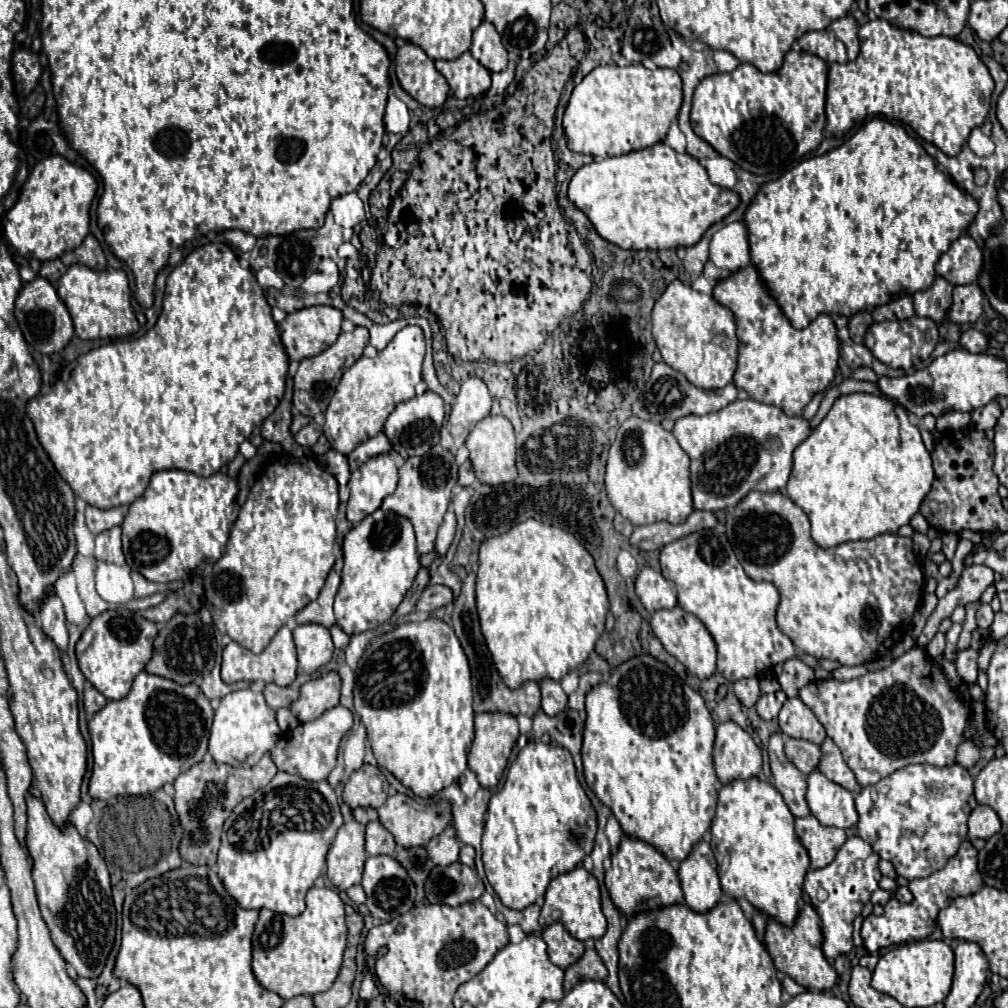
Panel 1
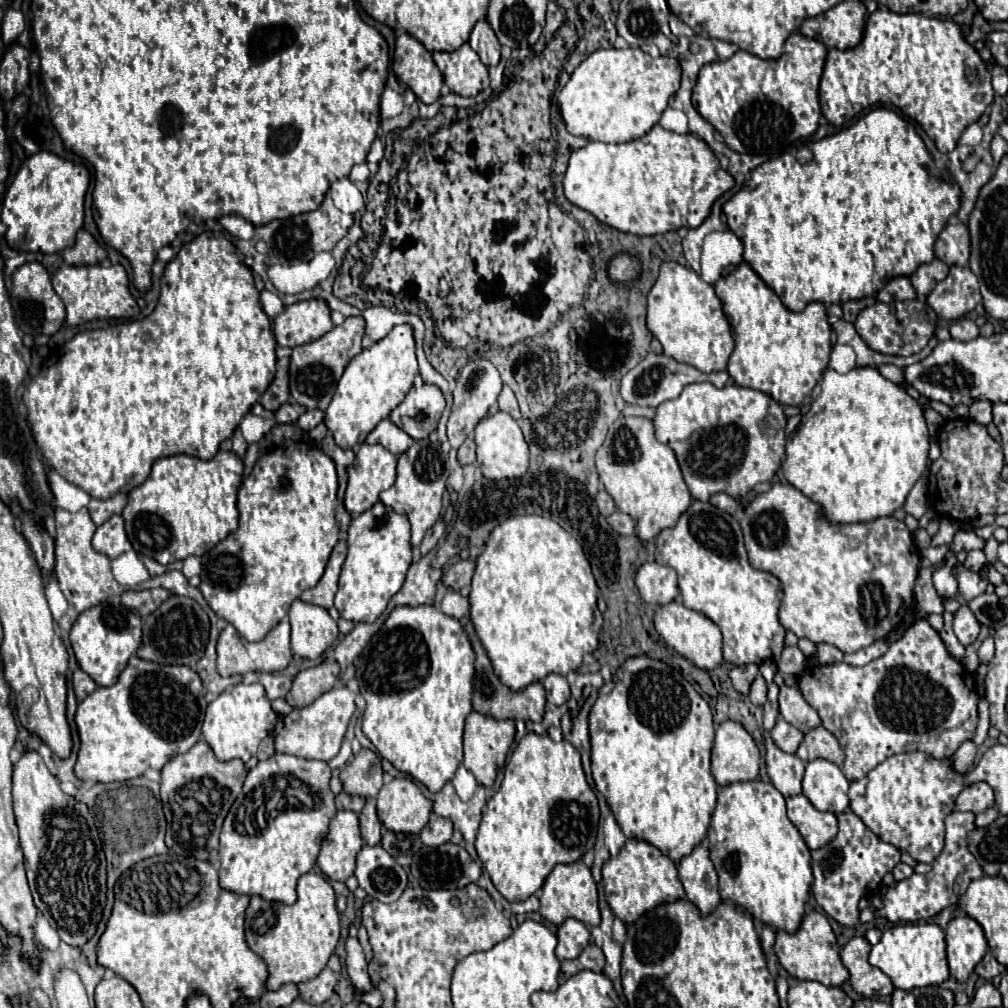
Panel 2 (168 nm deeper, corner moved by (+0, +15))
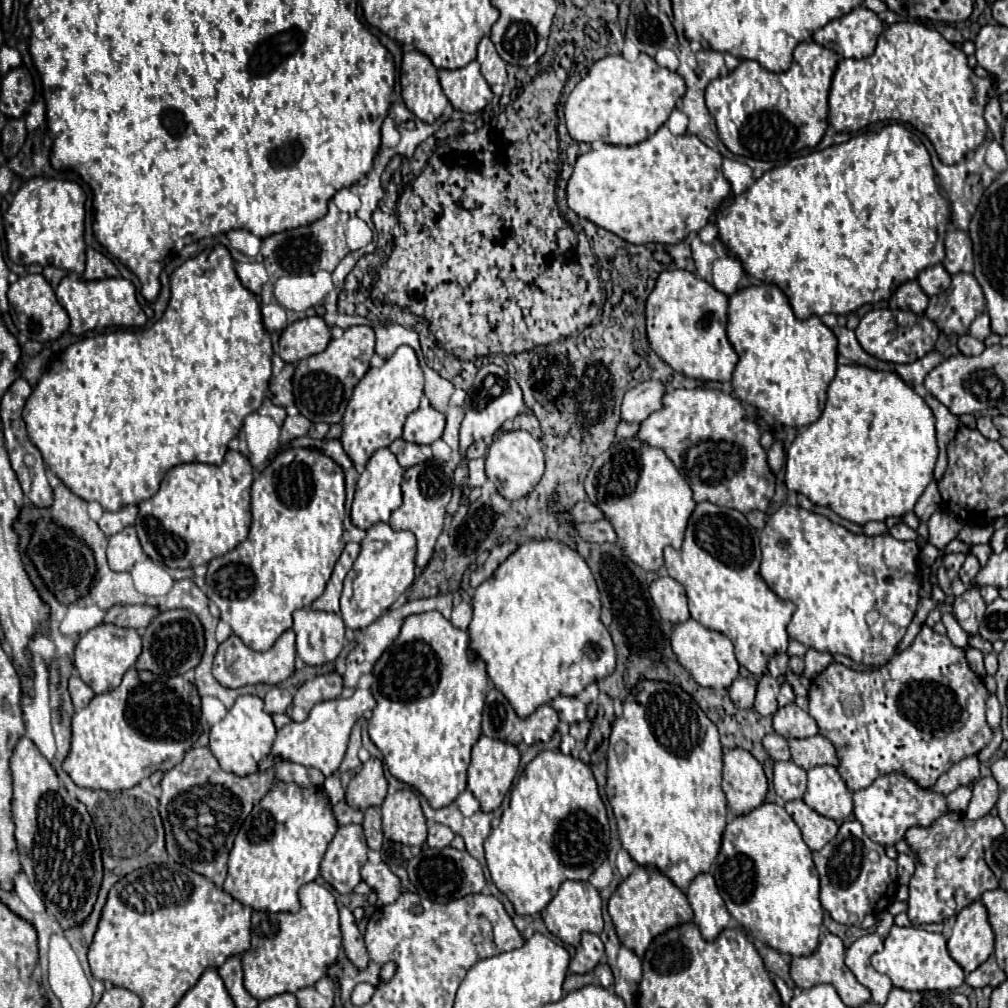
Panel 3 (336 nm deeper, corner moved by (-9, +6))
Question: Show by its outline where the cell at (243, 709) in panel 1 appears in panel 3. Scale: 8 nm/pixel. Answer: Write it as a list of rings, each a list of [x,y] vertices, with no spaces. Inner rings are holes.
[[[247,694],[247,696],[239,696],[235,700],[235,704],[229,708],[227,716],[221,718],[211,728],[209,748],[215,754],[215,758],[219,760],[219,766],[223,770],[233,772],[237,776],[249,776],[249,774],[257,772],[259,760],[263,760],[265,756],[271,754],[275,734],[277,734],[277,728],[275,728],[273,716],[265,712],[263,700],[259,696]]]

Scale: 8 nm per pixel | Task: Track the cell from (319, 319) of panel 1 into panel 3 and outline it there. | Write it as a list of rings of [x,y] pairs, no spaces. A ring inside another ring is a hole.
[[[321,316],[295,320],[289,324],[279,340],[279,356],[285,362],[297,364],[299,360],[319,354],[331,342],[331,328]]]

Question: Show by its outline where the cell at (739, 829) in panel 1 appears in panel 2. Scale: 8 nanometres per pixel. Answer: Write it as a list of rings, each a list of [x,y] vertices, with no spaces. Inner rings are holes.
[[[756,779],[746,783],[732,783],[720,789],[708,829],[708,849],[718,873],[722,899],[732,899],[734,903],[742,905],[752,915],[752,919],[758,919],[768,927],[782,929],[786,933],[798,931],[814,881],[810,869],[810,849],[806,847],[798,829],[790,823],[784,797],[772,783],[762,783],[760,779]]]

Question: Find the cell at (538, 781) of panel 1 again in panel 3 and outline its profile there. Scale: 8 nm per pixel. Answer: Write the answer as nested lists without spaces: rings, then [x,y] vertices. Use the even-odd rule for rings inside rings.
[[[543,750],[521,772],[511,790],[509,808],[503,810],[501,822],[491,830],[484,843],[487,868],[495,886],[509,898],[517,914],[537,914],[557,894],[565,880],[587,880],[591,872],[607,858],[609,848],[609,822],[605,804],[599,796],[597,782],[591,768],[559,750]]]

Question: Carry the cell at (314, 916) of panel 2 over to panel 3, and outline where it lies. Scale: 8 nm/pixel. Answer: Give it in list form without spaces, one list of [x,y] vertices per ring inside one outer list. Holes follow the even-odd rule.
[[[309,882],[299,890],[301,910],[297,914],[291,912],[253,912],[251,920],[251,950],[243,954],[243,972],[245,972],[245,988],[247,992],[257,998],[259,1002],[269,1000],[283,992],[297,992],[301,988],[313,986],[317,980],[327,976],[327,970],[331,964],[337,962],[343,936],[341,936],[341,924],[339,924],[339,912],[335,896],[321,886],[319,882]]]

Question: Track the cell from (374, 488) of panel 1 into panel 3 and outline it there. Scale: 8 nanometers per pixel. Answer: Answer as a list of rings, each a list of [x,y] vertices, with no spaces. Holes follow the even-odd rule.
[[[381,448],[369,458],[363,474],[357,480],[355,500],[351,508],[351,520],[357,528],[367,530],[377,522],[389,522],[391,512],[401,506],[401,478],[403,478],[403,468],[399,466],[395,454],[389,448]]]

